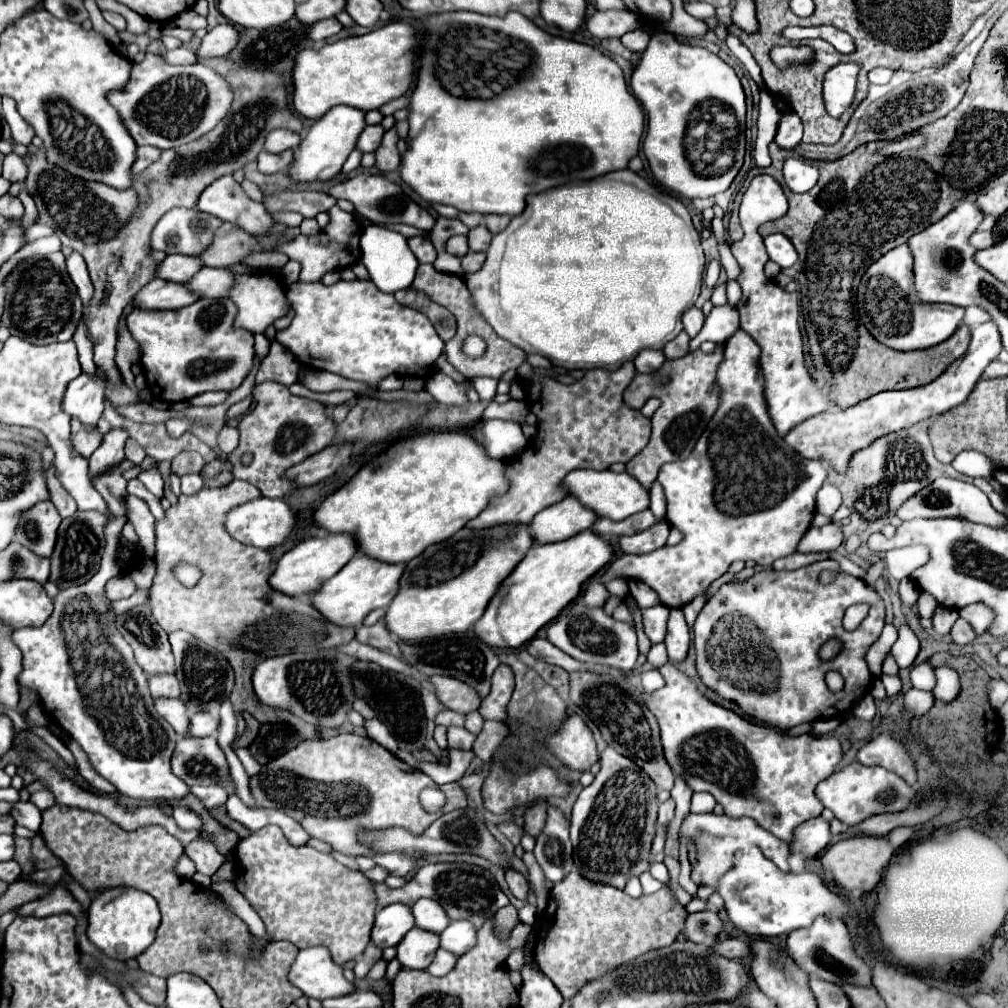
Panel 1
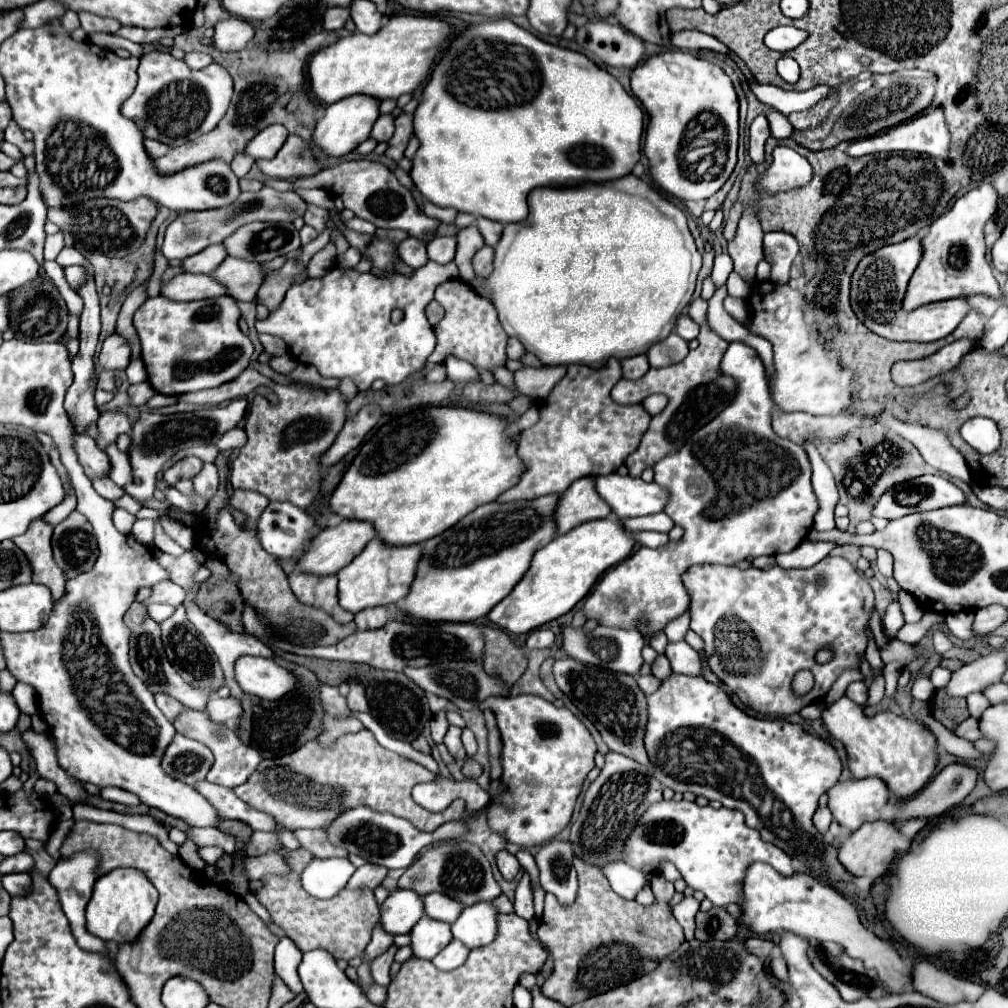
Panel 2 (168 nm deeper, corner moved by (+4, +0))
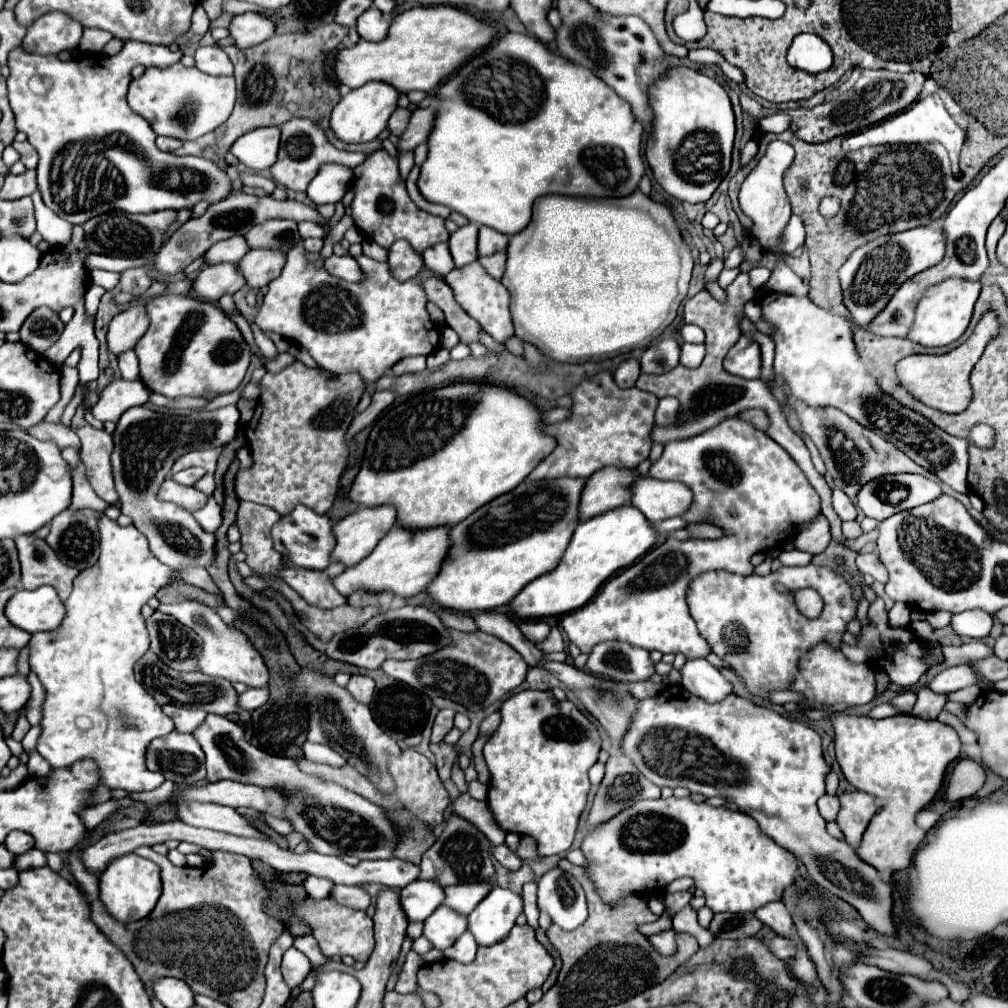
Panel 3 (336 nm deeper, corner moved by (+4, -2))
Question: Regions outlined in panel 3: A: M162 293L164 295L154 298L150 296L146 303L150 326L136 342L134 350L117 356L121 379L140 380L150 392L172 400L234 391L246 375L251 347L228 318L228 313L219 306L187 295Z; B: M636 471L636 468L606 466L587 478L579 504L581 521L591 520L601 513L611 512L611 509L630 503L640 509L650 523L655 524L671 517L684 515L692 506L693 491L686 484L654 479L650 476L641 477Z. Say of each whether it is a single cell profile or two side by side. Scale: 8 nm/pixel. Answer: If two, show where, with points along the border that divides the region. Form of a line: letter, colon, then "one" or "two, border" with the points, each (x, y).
A: two, border (134, 350), (138, 361), (139, 379)
B: two, border (641, 478), (629, 487), (630, 502)

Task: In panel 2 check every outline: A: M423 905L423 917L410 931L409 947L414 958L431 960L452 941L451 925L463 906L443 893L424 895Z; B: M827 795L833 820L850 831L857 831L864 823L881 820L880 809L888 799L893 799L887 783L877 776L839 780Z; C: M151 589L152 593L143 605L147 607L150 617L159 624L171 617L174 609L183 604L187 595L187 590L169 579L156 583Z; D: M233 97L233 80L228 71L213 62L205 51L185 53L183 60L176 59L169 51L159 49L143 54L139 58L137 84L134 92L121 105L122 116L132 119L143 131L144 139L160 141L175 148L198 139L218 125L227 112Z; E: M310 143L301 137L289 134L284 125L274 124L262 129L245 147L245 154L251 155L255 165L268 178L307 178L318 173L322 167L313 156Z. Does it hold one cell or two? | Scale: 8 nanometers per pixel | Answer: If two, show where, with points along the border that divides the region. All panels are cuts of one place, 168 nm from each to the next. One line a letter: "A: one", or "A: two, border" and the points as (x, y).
A: two, border (423, 916), (442, 920), (450, 926)
B: one
C: two, border (147, 608), (153, 603), (166, 603), (173, 609)
D: two, border (182, 61), (195, 69), (202, 68), (213, 62)
E: two, border (289, 134), (274, 156), (255, 160)

